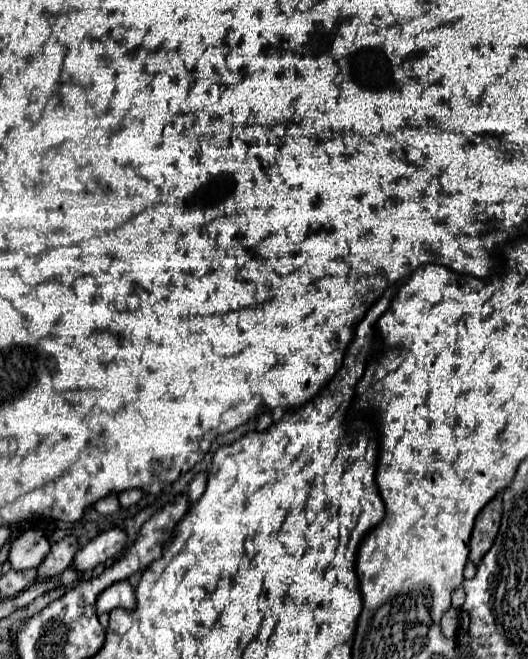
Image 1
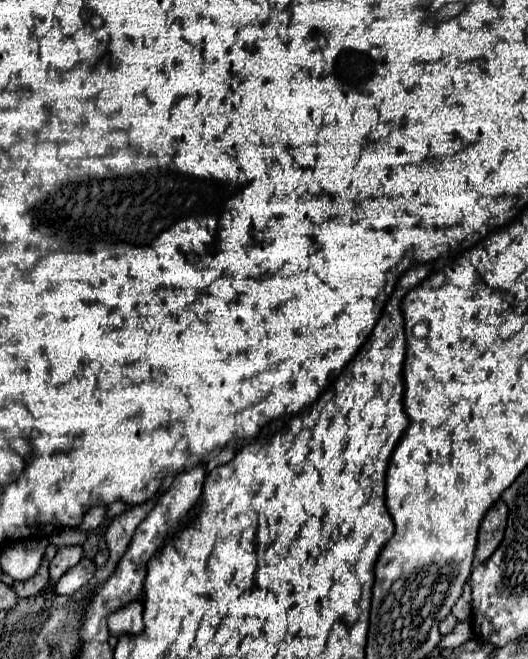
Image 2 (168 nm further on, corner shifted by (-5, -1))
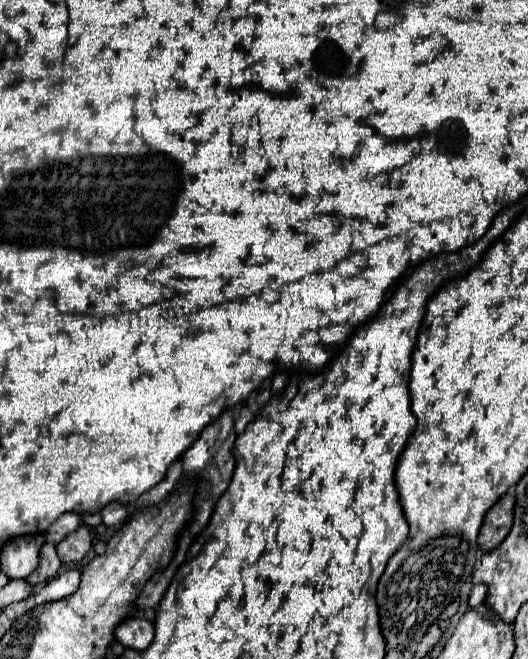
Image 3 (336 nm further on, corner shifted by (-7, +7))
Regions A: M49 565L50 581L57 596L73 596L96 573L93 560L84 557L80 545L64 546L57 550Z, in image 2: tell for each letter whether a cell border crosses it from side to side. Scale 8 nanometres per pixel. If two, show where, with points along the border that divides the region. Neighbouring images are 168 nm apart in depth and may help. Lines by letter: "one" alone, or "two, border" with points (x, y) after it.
A: two, border (83, 556), (78, 563), (70, 567), (52, 583)

